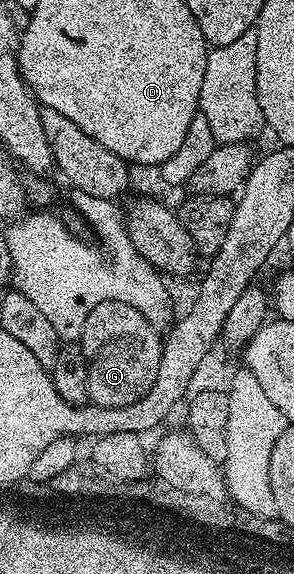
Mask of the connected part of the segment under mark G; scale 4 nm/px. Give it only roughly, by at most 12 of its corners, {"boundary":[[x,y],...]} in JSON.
{"boundary":[[103,302],[78,345],[88,402],[122,408],[158,376],[162,338],[130,304]]}

